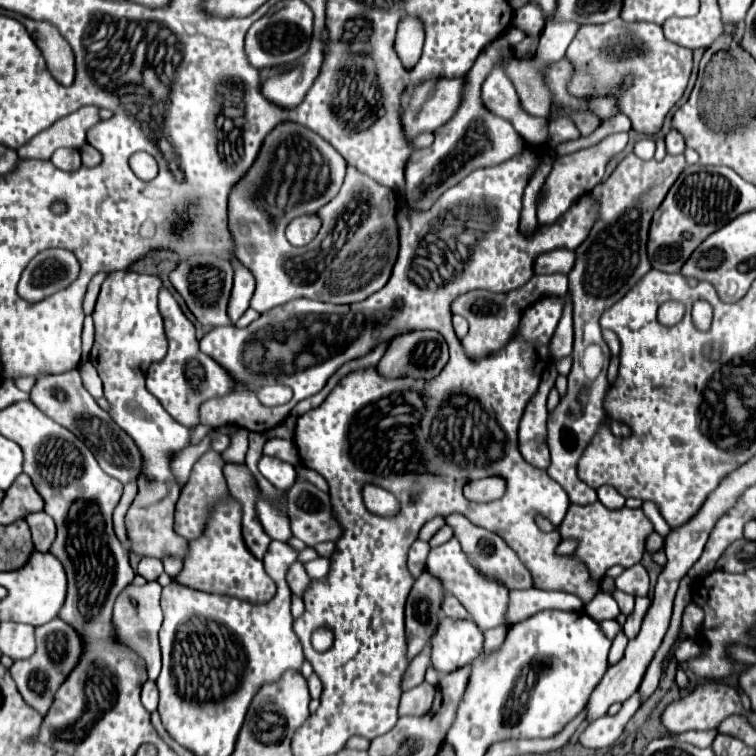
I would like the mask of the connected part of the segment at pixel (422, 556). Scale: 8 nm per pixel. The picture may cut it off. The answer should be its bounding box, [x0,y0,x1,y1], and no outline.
[408,540,430,578]

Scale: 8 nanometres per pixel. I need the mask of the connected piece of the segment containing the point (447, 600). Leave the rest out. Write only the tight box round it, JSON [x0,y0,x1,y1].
[442,594,470,618]

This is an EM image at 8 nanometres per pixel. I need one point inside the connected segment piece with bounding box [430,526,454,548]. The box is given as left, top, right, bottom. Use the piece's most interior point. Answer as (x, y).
(444, 534)

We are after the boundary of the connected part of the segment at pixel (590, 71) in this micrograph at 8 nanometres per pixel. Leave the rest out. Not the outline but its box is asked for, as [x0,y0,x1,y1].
[566,18,692,134]

